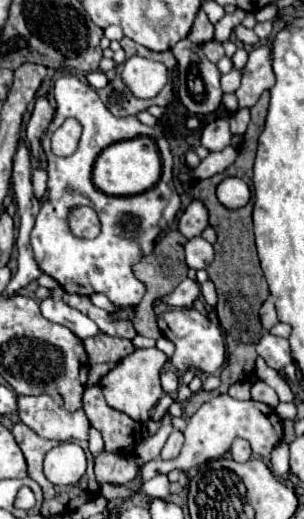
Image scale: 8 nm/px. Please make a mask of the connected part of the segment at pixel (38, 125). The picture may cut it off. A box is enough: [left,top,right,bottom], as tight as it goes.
[27,97,55,159]

